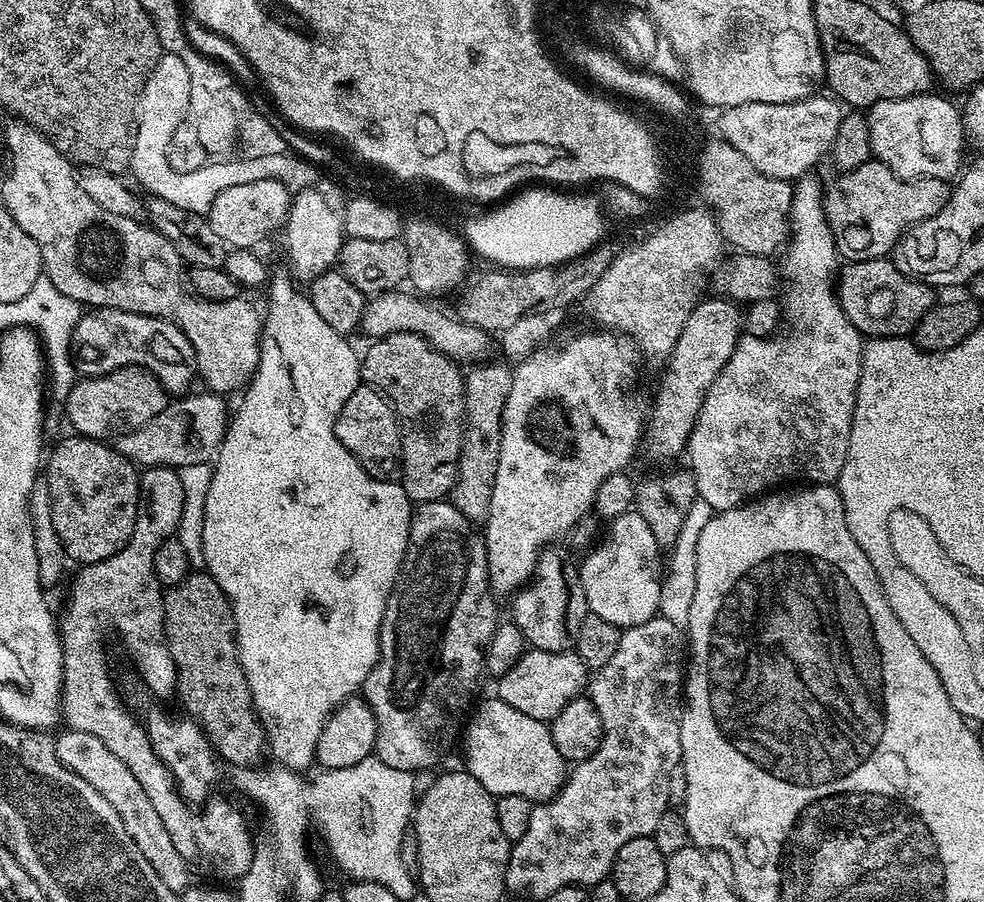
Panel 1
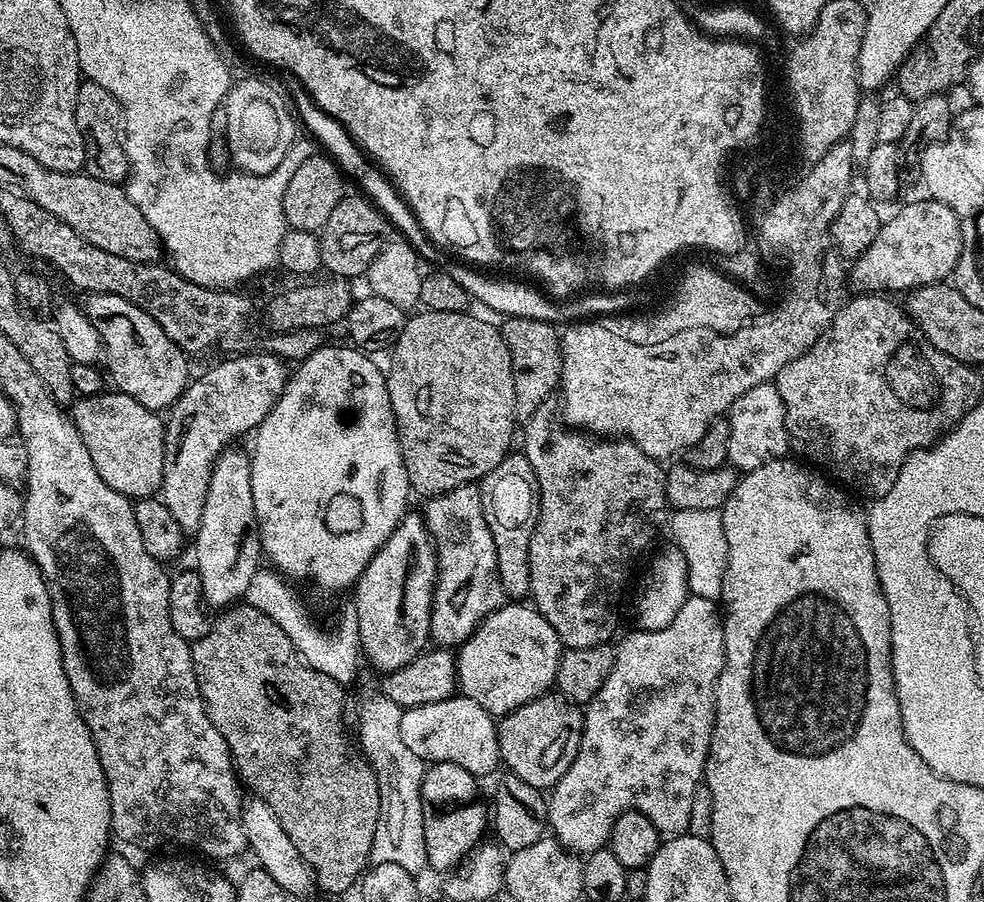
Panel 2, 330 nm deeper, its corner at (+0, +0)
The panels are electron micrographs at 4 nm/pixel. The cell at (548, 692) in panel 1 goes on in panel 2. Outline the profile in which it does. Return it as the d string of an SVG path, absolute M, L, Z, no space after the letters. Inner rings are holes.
M508 602L491 612L455 653L459 691L493 718L545 695L556 683L562 651L560 639L540 612L525 604Z

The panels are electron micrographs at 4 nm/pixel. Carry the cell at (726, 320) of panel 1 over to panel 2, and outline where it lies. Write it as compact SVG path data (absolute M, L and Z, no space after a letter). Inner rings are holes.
M923 199L906 205L897 216L887 217L866 251L851 261L852 280L861 293L907 294L914 288L947 281L955 273L964 245L961 217L942 202Z

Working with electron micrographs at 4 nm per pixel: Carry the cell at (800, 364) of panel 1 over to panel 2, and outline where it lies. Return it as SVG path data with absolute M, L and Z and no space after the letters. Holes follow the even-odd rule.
M769 382L746 390L726 413L730 426L728 464L743 474L771 460L783 460L789 455L788 435L784 429L784 403L776 393L775 383Z

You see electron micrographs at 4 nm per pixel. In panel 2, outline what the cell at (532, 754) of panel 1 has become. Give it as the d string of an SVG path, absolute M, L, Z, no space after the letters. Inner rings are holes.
M457 694L446 698L443 704L414 706L404 712L402 722L402 742L414 750L418 758L425 762L452 760L454 766L467 768L470 775L477 778L488 776L492 768L500 768L500 747L494 734L494 718L482 710L469 696Z

